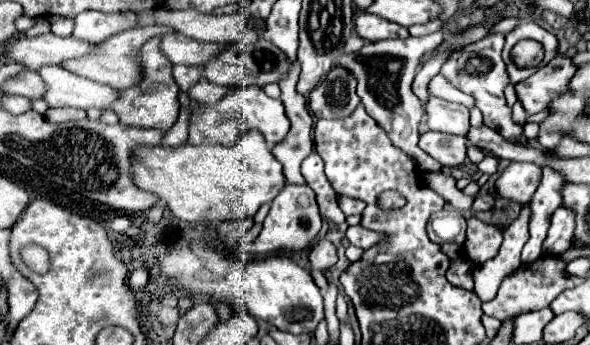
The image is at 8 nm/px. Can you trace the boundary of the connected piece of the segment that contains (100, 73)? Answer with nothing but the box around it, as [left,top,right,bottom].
[61,26,177,90]

